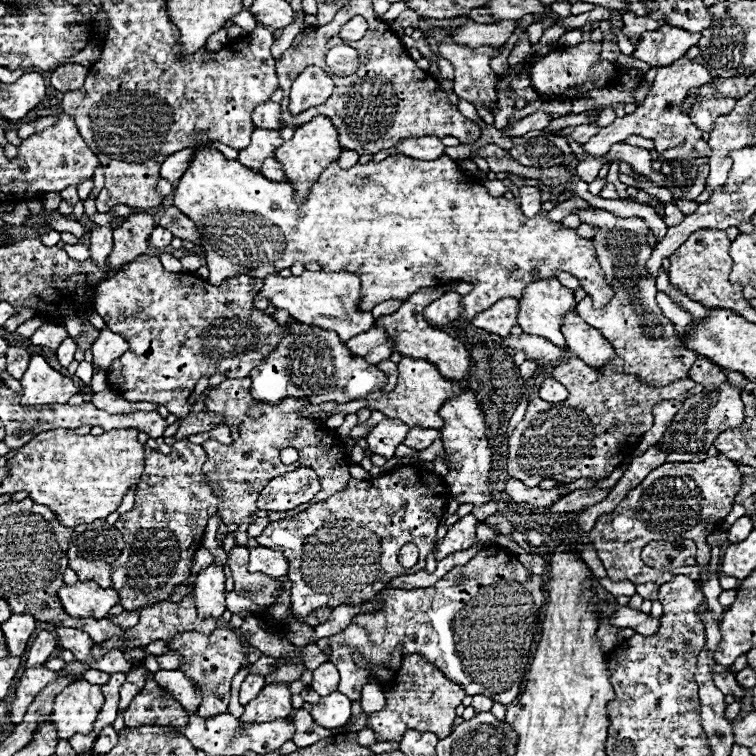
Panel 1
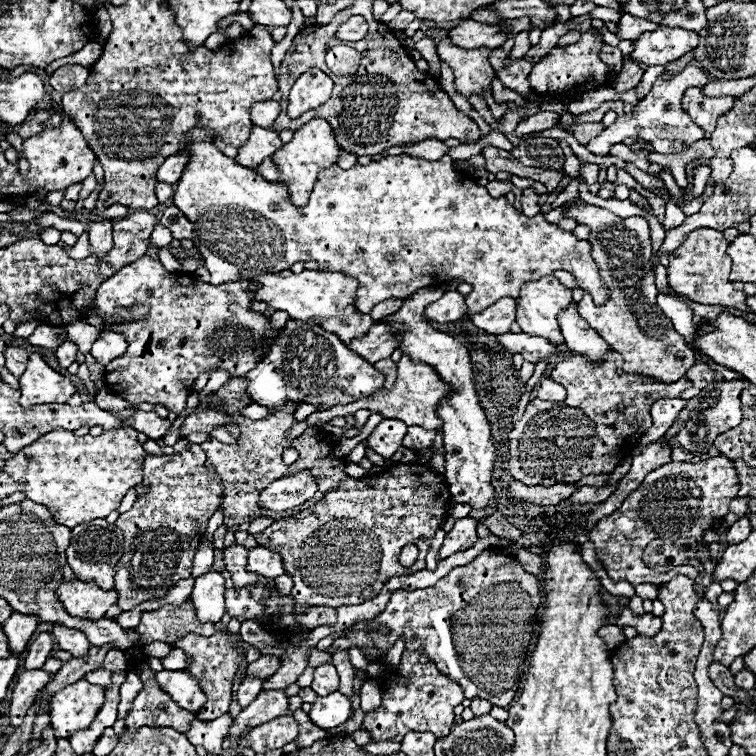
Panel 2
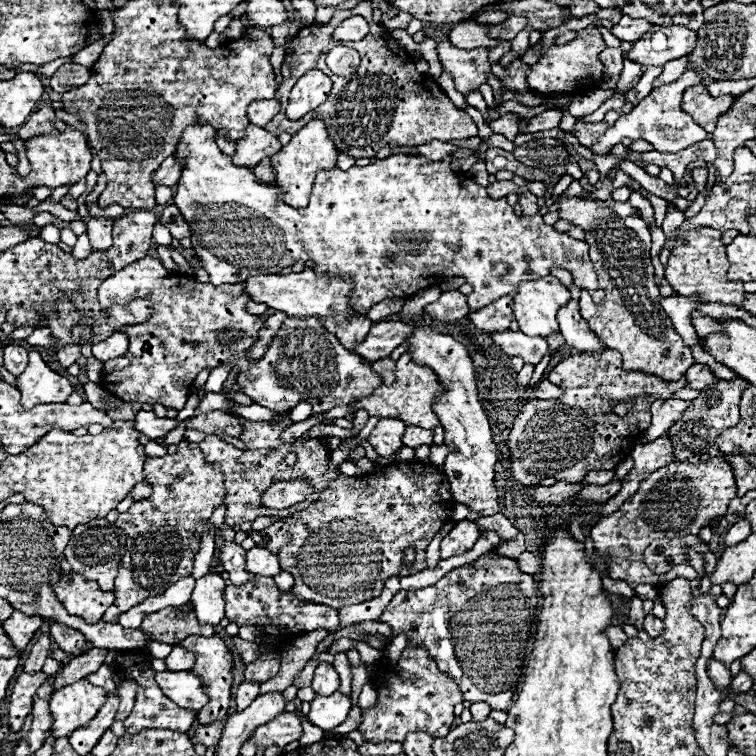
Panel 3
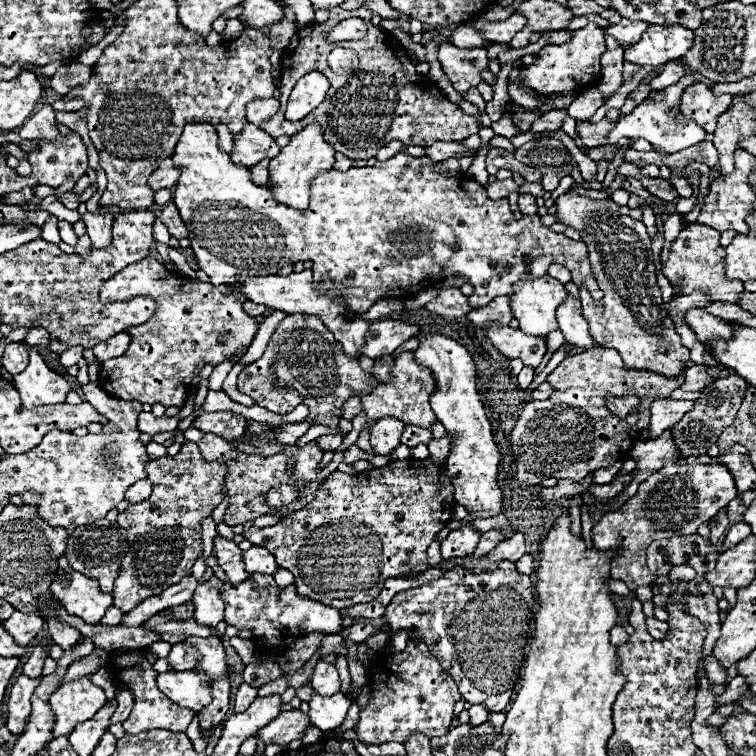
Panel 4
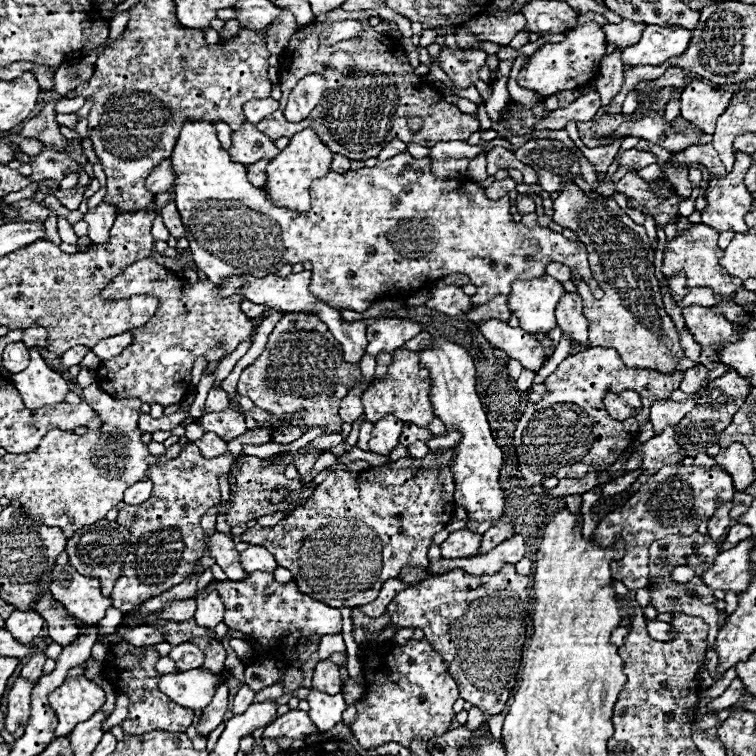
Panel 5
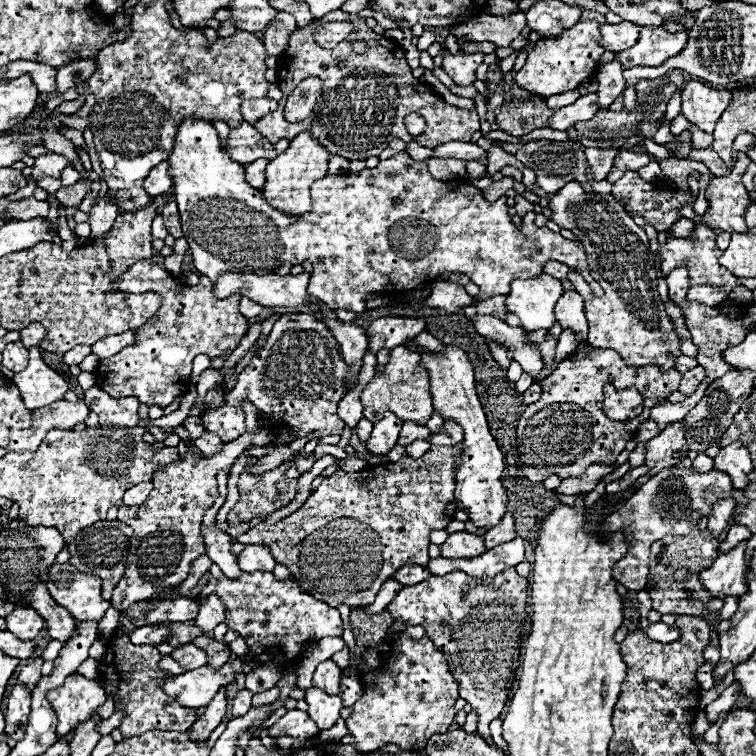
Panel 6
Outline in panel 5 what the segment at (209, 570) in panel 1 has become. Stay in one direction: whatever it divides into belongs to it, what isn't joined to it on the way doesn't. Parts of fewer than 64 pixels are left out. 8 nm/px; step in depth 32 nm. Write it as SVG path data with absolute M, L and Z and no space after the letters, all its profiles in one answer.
M200 588L194 596L198 608L196 608L196 624L204 626L204 628L214 628L216 624L220 624L224 620L224 604L218 596L216 590L206 592L206 588Z

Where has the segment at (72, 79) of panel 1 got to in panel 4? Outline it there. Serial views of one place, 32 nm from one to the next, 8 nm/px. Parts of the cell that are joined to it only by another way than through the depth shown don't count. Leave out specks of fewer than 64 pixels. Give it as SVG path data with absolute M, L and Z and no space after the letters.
M72 62L72 64L62 64L56 74L50 78L50 86L54 92L58 94L66 94L70 92L72 88L84 84L88 78L90 78L90 72L92 68L90 66L84 66L84 64L78 64L78 62Z

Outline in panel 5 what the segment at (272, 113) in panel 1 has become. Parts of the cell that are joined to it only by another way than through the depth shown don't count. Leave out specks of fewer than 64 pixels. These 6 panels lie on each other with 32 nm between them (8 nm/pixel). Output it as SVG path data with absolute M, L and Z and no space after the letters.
M262 98L262 100L250 100L248 104L244 104L244 114L246 120L252 124L258 124L260 120L264 120L266 116L270 116L272 112L278 110L278 100L274 98Z

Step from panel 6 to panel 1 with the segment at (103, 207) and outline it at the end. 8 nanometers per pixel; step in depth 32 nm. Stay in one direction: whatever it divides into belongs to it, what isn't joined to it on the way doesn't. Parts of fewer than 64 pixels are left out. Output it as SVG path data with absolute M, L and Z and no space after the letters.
M94 224L90 230L90 258L98 268L104 268L108 264L108 256L112 252L112 228L110 224L98 226Z

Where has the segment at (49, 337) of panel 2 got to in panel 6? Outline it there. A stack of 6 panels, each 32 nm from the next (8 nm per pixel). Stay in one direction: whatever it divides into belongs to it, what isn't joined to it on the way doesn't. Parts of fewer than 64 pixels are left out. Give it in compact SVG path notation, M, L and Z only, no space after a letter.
M30 324L30 326L22 328L20 332L22 332L22 338L20 338L20 340L24 342L26 348L30 348L30 346L40 346L40 342L46 338L46 330L44 330L44 326L40 326L40 324Z

